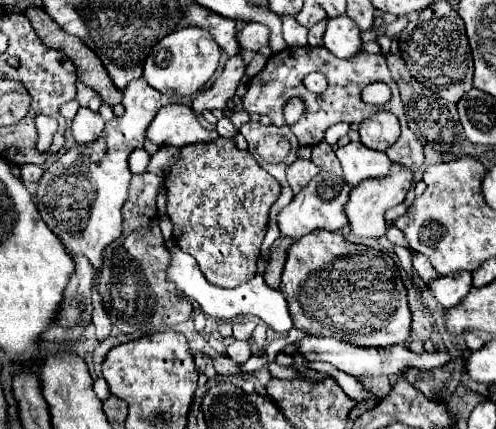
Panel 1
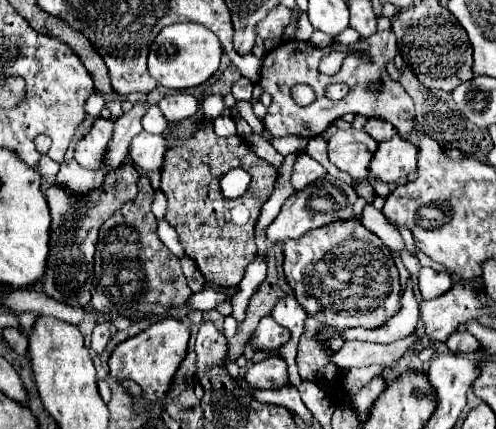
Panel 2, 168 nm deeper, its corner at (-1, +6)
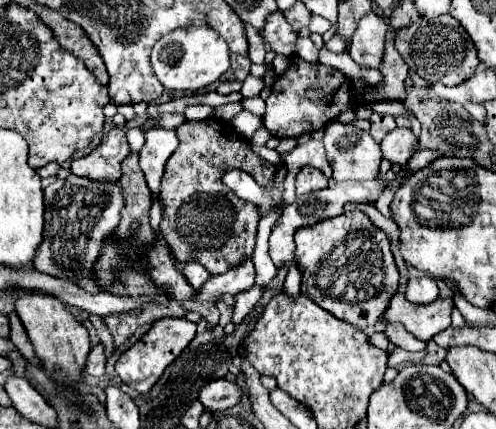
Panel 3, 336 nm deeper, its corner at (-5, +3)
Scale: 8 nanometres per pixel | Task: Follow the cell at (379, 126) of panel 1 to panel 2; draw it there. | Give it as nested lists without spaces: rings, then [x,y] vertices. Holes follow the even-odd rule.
[[[370,118],[364,126],[364,130],[376,140],[376,142],[384,142],[384,140],[390,140],[394,134],[396,134],[396,128],[386,122],[386,120],[376,120],[376,118]]]

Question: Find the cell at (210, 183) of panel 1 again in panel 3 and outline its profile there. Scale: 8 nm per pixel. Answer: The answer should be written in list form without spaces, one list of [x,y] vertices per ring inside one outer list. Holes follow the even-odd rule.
[[[216,117],[186,121],[176,129],[176,135],[180,145],[164,167],[158,195],[162,213],[168,217],[168,221],[160,223],[160,233],[166,243],[170,243],[170,249],[180,263],[194,259],[204,265],[210,275],[226,273],[254,253],[258,211],[252,203],[242,199],[226,201],[238,197],[222,185],[222,165],[226,165],[226,169],[242,169],[250,173],[260,185],[272,181],[274,165],[258,157],[230,123],[216,121]],[[178,223],[182,223],[182,227]]]

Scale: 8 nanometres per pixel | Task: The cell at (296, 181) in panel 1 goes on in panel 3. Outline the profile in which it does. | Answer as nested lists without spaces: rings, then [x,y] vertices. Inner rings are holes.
[[[302,167],[296,175],[296,193],[298,195],[306,195],[312,191],[326,189],[326,185],[328,185],[326,177],[314,167]]]

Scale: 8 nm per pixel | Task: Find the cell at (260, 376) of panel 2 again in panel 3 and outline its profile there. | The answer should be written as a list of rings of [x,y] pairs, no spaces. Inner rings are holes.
[[[216,379],[208,385],[204,385],[204,389],[200,389],[198,399],[210,411],[226,411],[226,409],[234,407],[242,395],[244,395],[242,389],[234,381]]]

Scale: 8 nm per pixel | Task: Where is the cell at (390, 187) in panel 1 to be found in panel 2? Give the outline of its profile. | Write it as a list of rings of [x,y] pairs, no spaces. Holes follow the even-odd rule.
[[[394,136],[378,146],[370,162],[368,178],[386,184],[396,184],[408,178],[408,174],[416,172],[416,168],[418,168],[418,148],[412,142]]]

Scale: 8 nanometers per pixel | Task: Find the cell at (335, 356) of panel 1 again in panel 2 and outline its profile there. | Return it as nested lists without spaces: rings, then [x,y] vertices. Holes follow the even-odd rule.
[[[456,331],[448,338],[448,346],[454,354],[462,354],[462,352],[476,352],[478,350],[478,340],[468,331]],[[455,337],[455,338],[454,338]],[[456,348],[456,350],[454,350]]]

